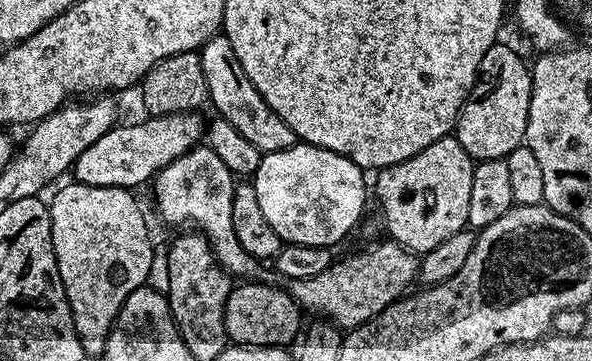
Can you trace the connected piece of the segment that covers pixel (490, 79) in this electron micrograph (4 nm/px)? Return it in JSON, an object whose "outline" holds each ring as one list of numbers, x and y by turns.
{"outline":[[498,41,487,49,487,53,483,53,479,75,457,115,455,138,475,161,503,159,511,153,511,149,524,144,533,72,530,64,521,60,515,48]]}

